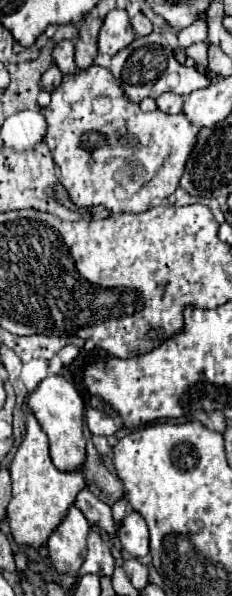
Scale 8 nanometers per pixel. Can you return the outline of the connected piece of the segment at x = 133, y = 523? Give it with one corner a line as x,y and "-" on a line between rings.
130,511
120,523
118,539
132,557
148,555
148,525
144,517
140,517
136,511

